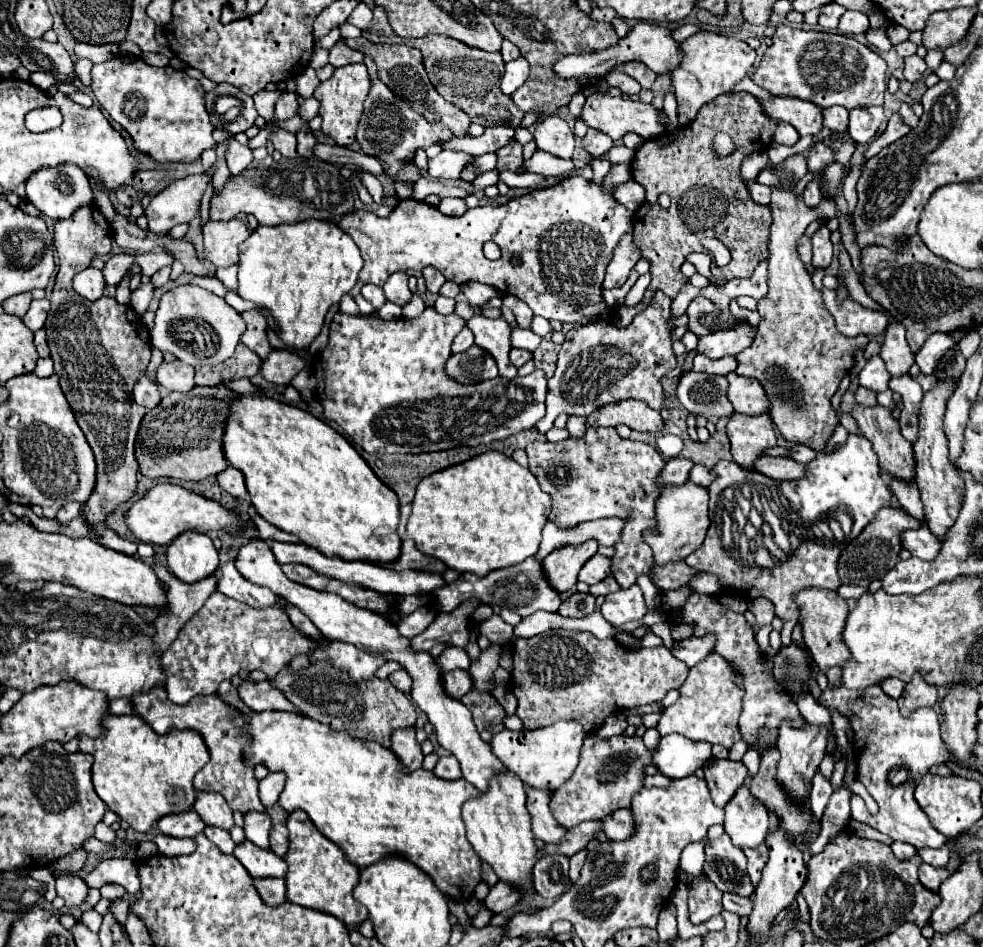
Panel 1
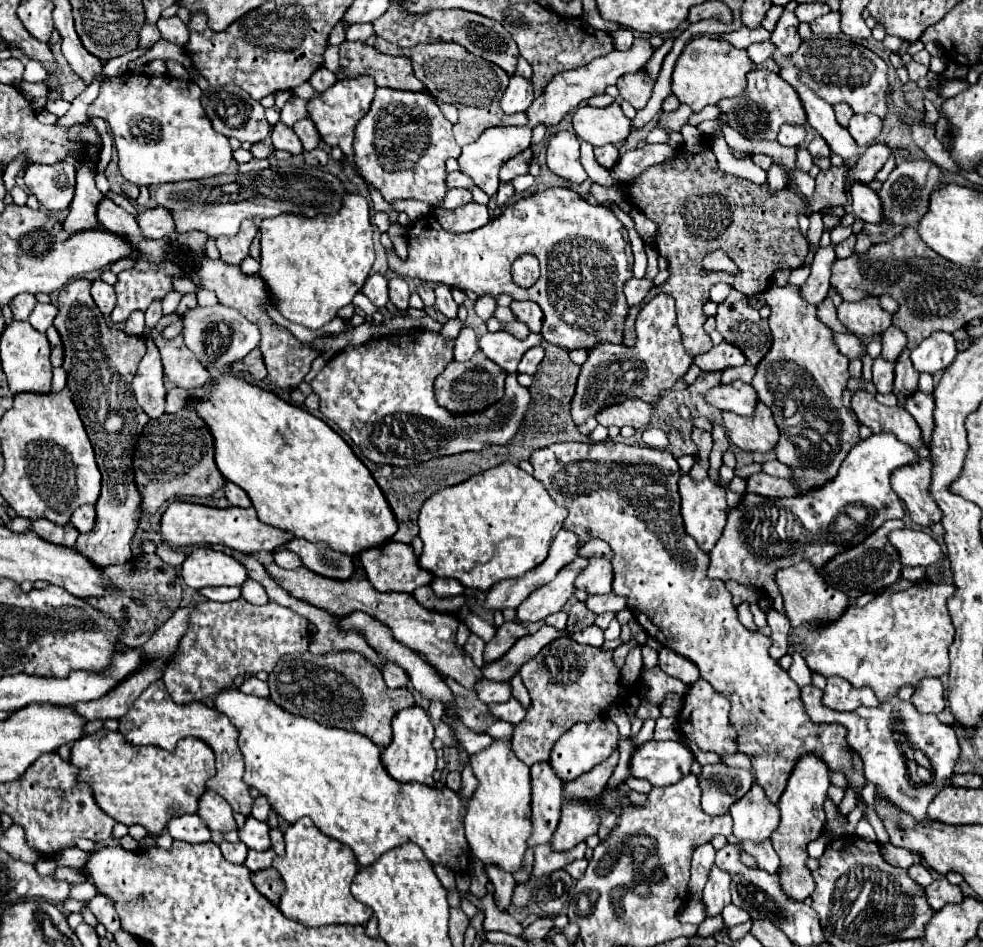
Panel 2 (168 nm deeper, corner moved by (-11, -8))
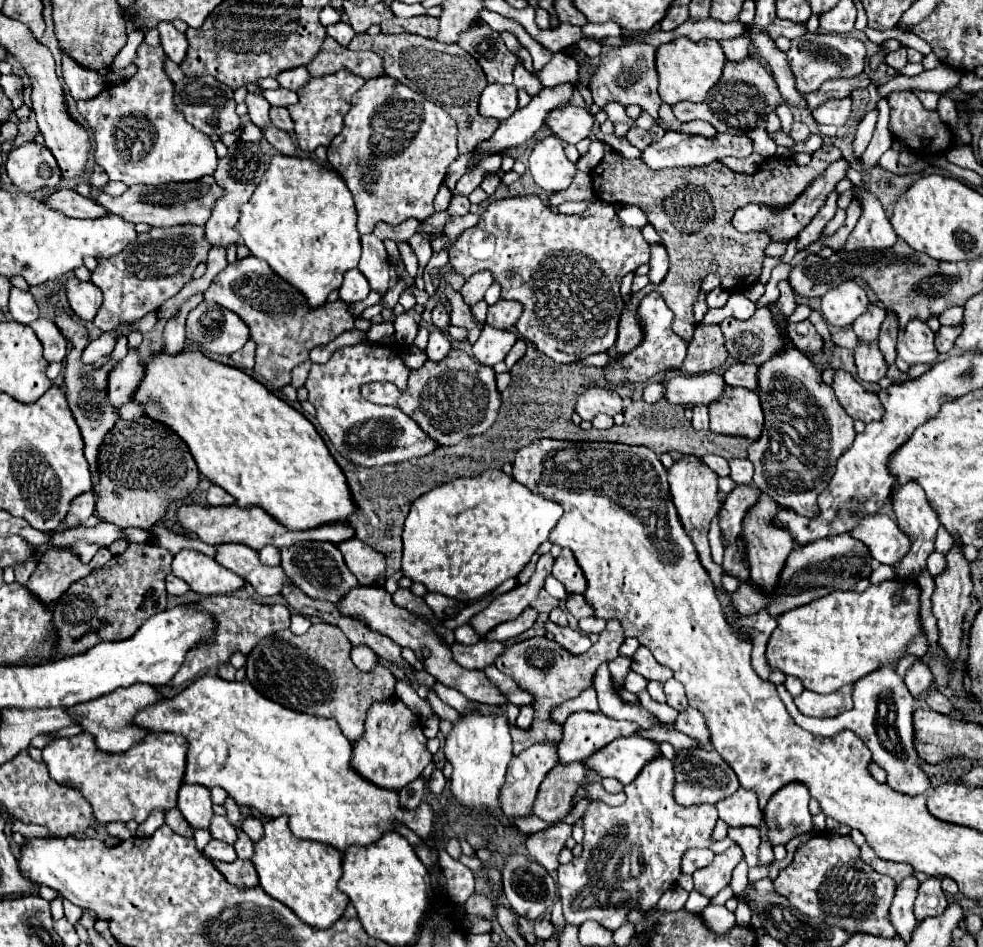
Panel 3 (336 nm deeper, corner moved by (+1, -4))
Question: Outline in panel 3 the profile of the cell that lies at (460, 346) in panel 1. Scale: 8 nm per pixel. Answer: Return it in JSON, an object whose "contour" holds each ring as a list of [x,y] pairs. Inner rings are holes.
{"contour":[[[429,327],[429,345],[427,345],[427,357],[431,361],[439,361],[443,357],[447,357],[447,353],[451,351],[451,339],[435,329],[435,327]]]}

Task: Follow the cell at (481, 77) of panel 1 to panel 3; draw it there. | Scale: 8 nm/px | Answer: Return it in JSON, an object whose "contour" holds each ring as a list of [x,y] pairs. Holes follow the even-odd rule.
{"contour":[[[361,33],[355,35],[347,47],[353,51],[377,53],[383,59],[383,69],[387,75],[399,79],[413,91],[419,91],[419,95],[423,95],[425,99],[439,103],[439,107],[443,107],[443,111],[447,111],[457,121],[459,153],[471,153],[479,143],[487,141],[499,127],[497,119],[483,119],[477,111],[479,95],[487,87],[487,79],[479,63],[475,63],[475,59],[459,45],[435,43],[433,39],[413,33],[399,33],[399,35],[379,33],[375,37]]]}

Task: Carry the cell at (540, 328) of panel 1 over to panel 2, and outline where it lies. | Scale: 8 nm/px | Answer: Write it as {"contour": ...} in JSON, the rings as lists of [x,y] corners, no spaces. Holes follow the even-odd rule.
{"contour":[[[487,331],[479,339],[479,349],[485,353],[485,357],[495,361],[499,367],[503,367],[511,375],[511,373],[517,373],[517,365],[523,353],[529,347],[538,346],[541,343],[543,343],[541,333],[531,333],[525,341],[521,341],[507,331],[497,331],[497,333]]]}

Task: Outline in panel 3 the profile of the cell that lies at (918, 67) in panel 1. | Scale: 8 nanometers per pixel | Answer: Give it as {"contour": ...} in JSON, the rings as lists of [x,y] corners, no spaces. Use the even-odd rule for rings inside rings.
{"contour":[[[905,47],[893,51],[893,53],[887,53],[885,55],[885,63],[893,69],[901,69],[905,63],[907,63],[907,53],[905,53]]]}

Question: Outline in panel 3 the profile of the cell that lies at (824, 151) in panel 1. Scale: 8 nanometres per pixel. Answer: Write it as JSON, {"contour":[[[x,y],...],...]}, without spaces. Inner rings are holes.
{"contour":[[[793,121],[791,131],[789,131],[789,137],[791,137],[795,143],[805,141],[809,135],[811,135],[811,133],[809,133],[809,127],[807,127],[805,123],[801,123],[801,121]]]}

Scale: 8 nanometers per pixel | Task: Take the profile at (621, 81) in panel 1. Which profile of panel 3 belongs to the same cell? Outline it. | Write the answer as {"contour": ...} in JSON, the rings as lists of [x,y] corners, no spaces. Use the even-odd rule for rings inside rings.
{"contour":[[[631,43],[617,49],[609,49],[599,65],[595,67],[591,81],[587,85],[593,95],[593,103],[603,107],[609,101],[617,101],[621,105],[639,105],[659,123],[659,109],[662,104],[657,95],[657,71],[655,71],[655,47],[645,43]]]}

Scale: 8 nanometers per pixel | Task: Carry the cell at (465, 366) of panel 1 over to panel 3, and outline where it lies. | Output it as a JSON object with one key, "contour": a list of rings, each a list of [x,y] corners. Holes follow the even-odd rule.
{"contour":[[[457,349],[441,361],[427,359],[421,369],[411,371],[405,391],[399,391],[393,383],[367,383],[361,387],[361,395],[377,405],[399,407],[439,445],[457,445],[467,437],[485,433],[495,423],[501,407],[493,369]]]}

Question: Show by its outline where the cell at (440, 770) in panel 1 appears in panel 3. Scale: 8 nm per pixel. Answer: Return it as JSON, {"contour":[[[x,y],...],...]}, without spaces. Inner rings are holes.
{"contour":[[[435,769],[433,775],[431,775],[431,779],[429,779],[429,785],[427,787],[429,787],[432,793],[439,795],[445,788],[446,783],[447,780],[443,777],[442,771]]]}

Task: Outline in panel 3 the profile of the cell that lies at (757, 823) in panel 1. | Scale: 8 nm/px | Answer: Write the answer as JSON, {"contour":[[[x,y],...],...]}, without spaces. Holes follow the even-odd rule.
{"contour":[[[739,787],[733,795],[717,801],[715,807],[719,811],[719,819],[723,819],[729,827],[743,827],[743,825],[759,827],[759,819],[763,815],[759,811],[755,793],[743,787]]]}

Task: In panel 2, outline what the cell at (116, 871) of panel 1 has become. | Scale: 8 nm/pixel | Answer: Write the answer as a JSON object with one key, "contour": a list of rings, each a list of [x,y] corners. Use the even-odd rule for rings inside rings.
{"contour":[[[87,881],[87,883],[81,883],[81,885],[73,885],[73,889],[71,889],[71,895],[69,895],[69,897],[77,899],[77,901],[91,901],[95,895],[97,895],[95,883]]]}

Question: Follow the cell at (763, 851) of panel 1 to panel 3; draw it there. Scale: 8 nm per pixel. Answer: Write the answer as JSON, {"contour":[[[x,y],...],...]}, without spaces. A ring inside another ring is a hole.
{"contour":[[[729,827],[729,837],[737,845],[741,845],[747,865],[757,867],[757,853],[759,853],[759,843],[761,843],[757,827]]]}

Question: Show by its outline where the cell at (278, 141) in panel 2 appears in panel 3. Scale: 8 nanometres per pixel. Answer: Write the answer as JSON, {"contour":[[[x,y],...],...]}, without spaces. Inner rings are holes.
{"contour":[[[247,93],[245,97],[247,109],[249,109],[249,117],[257,127],[263,127],[263,123],[271,123],[271,119],[267,119],[267,111],[269,111],[269,103],[257,95],[257,93]]]}

